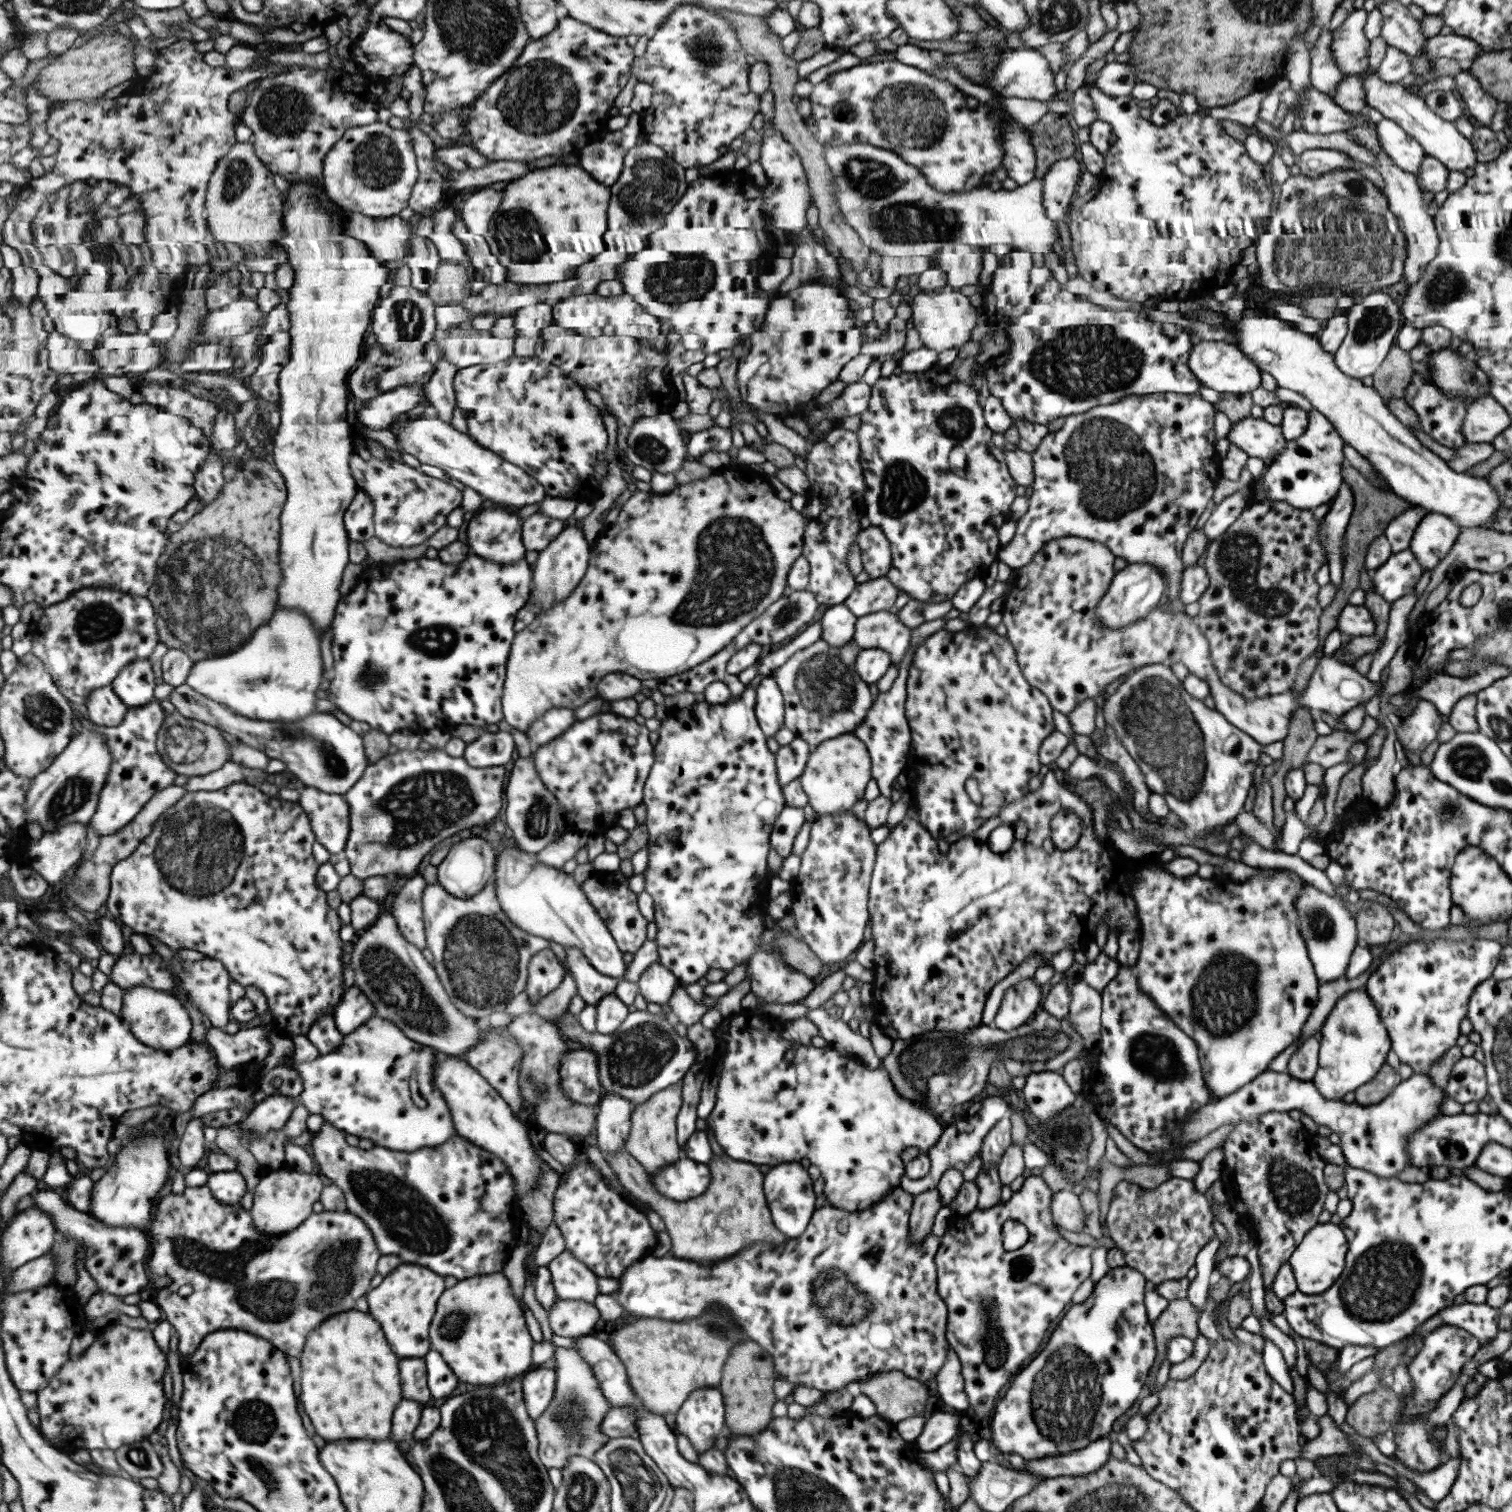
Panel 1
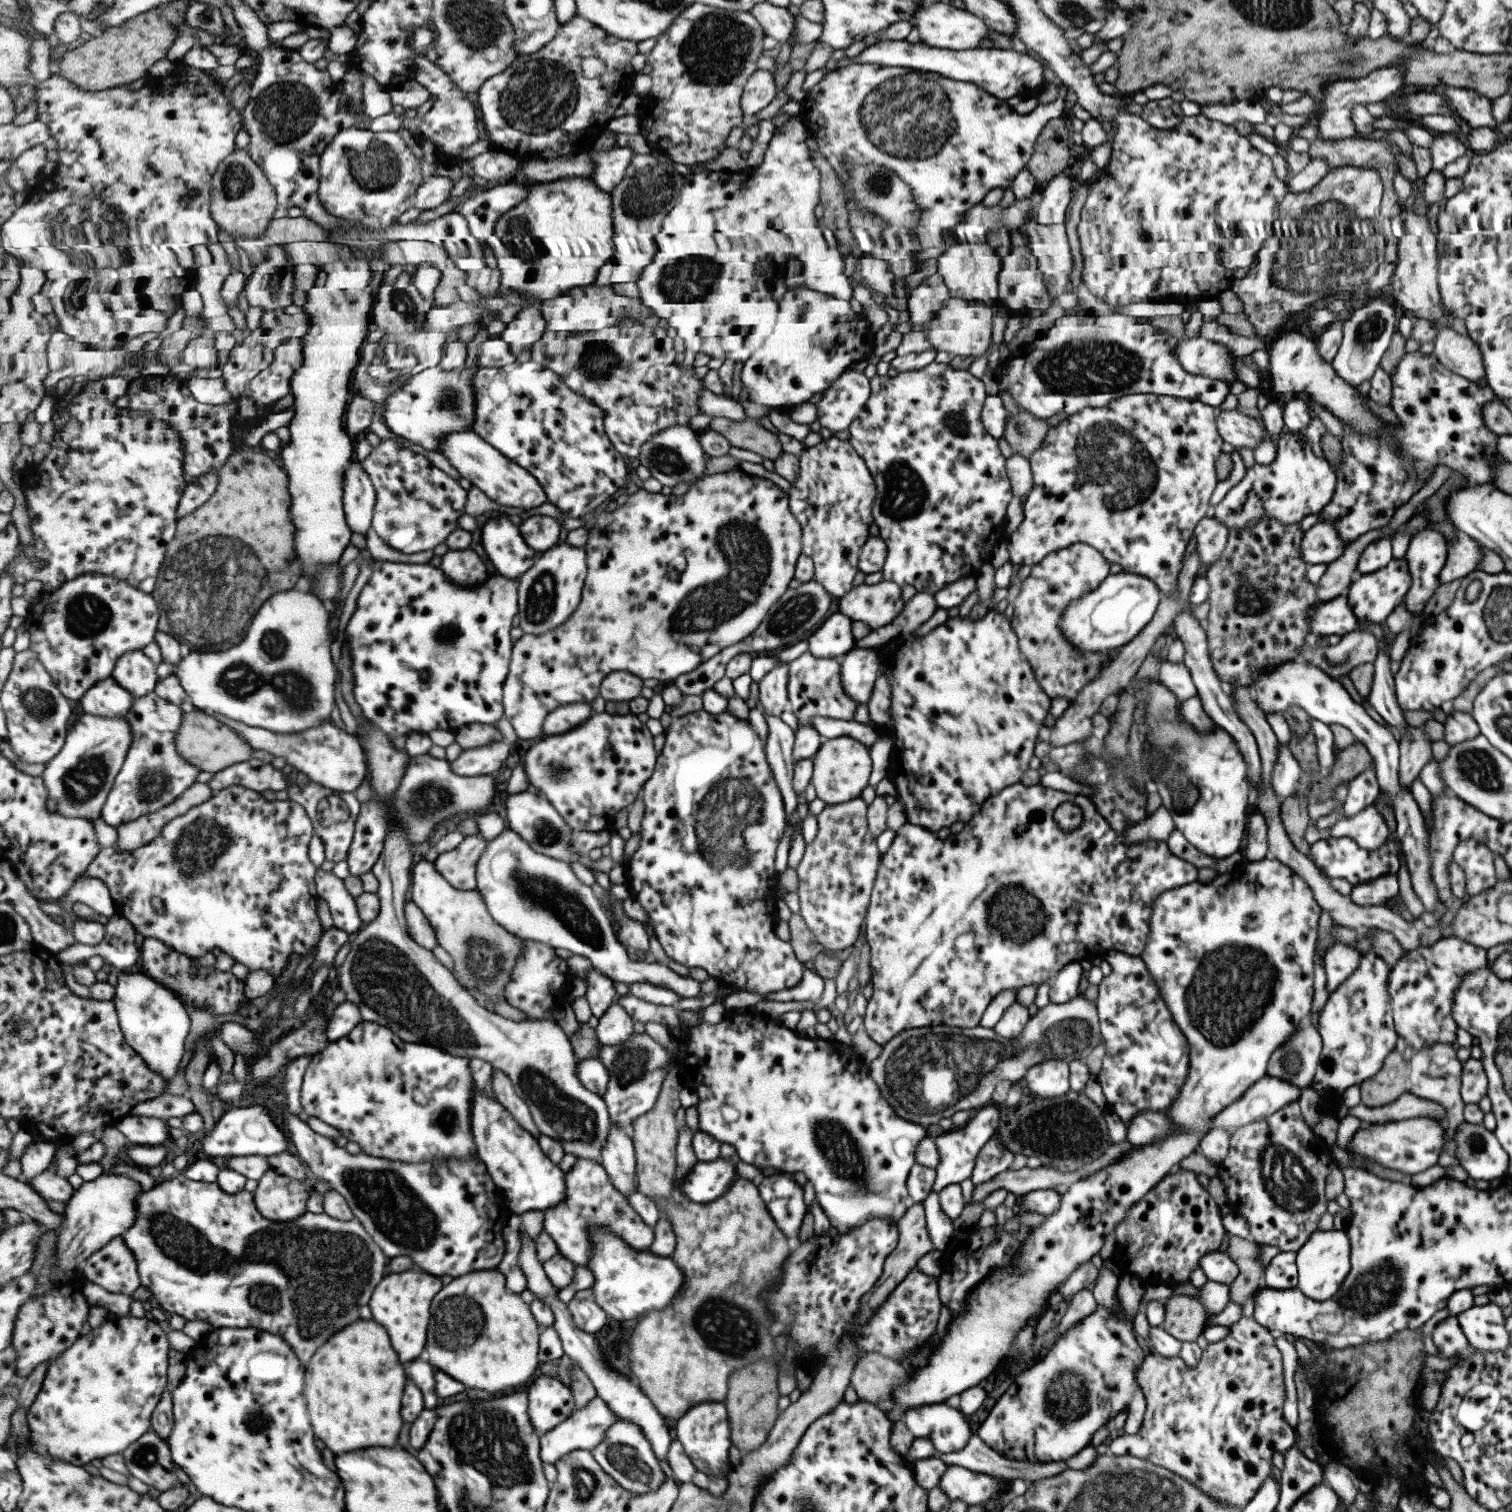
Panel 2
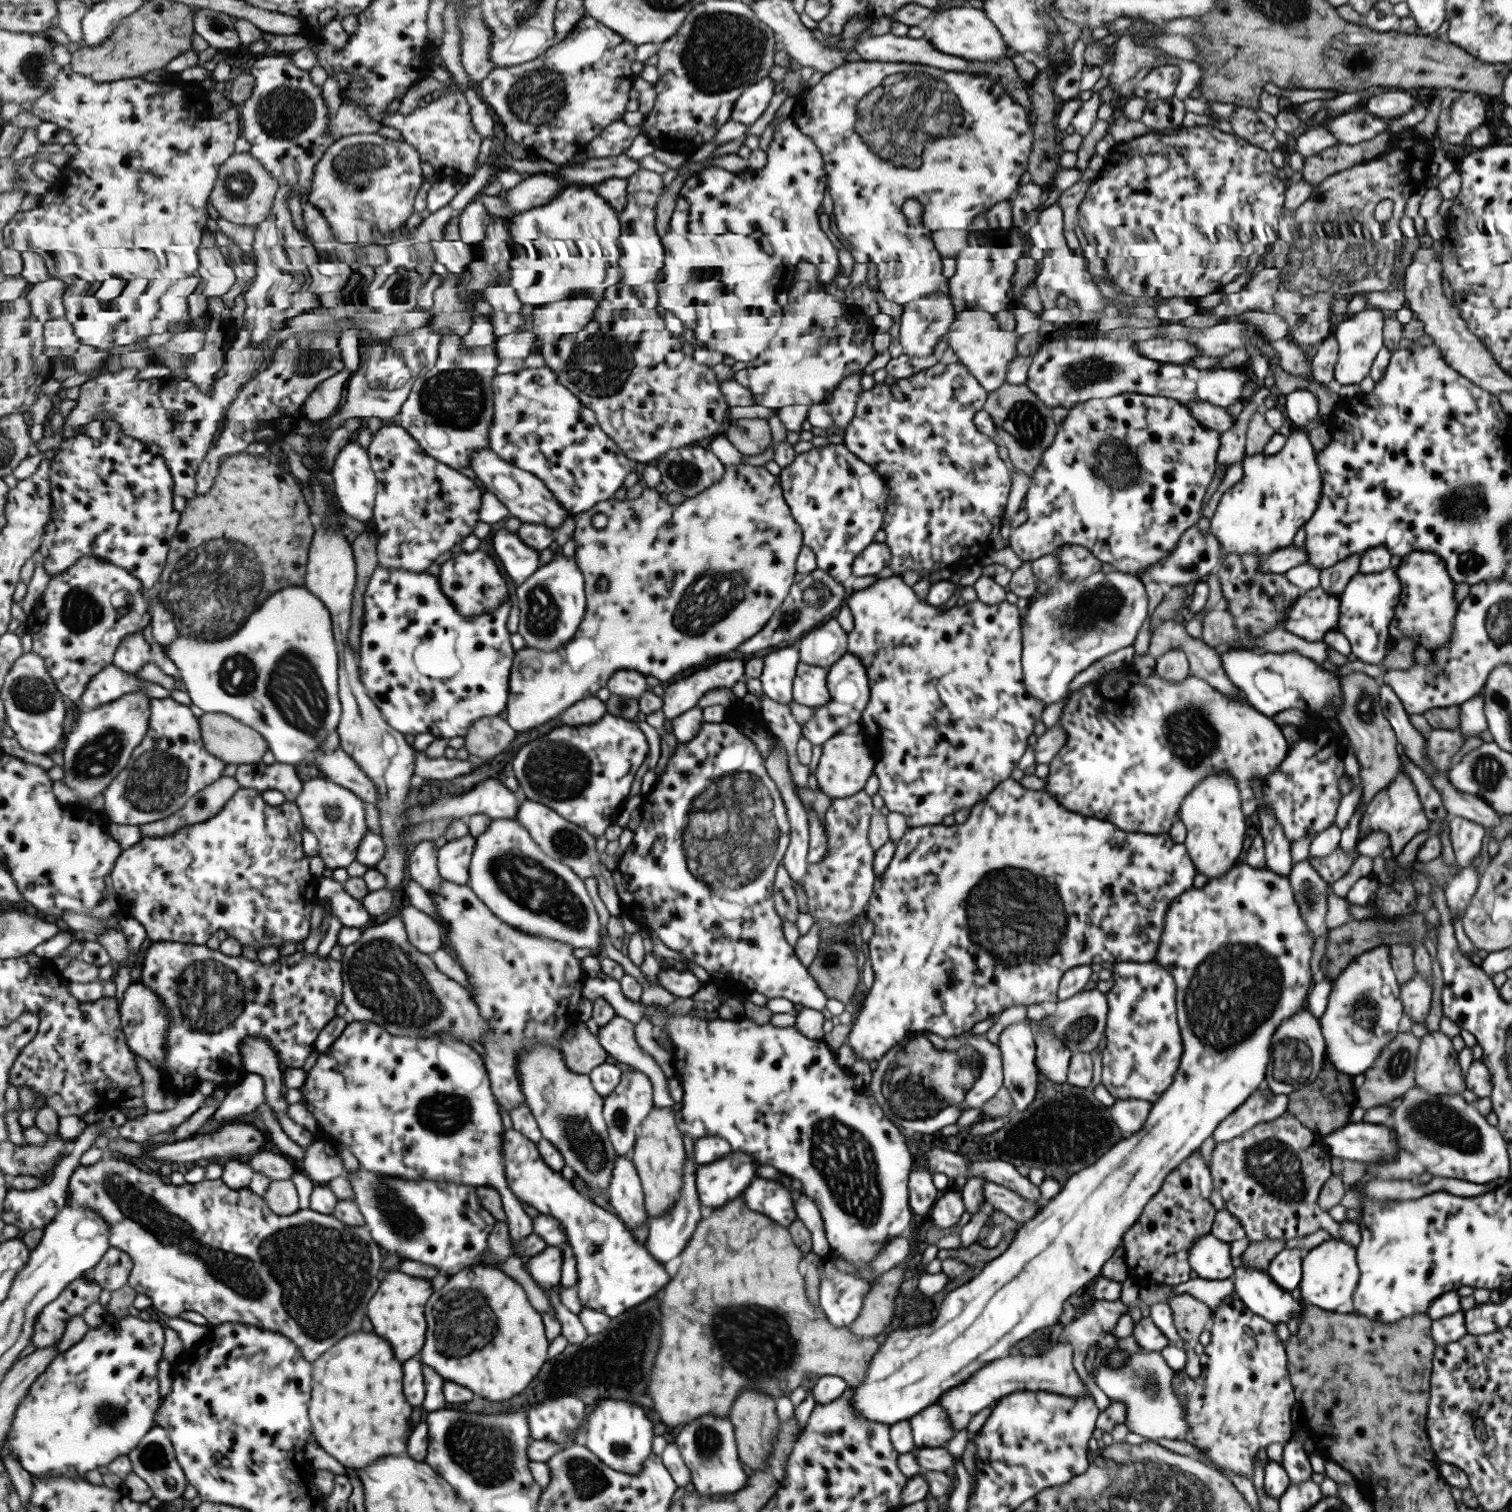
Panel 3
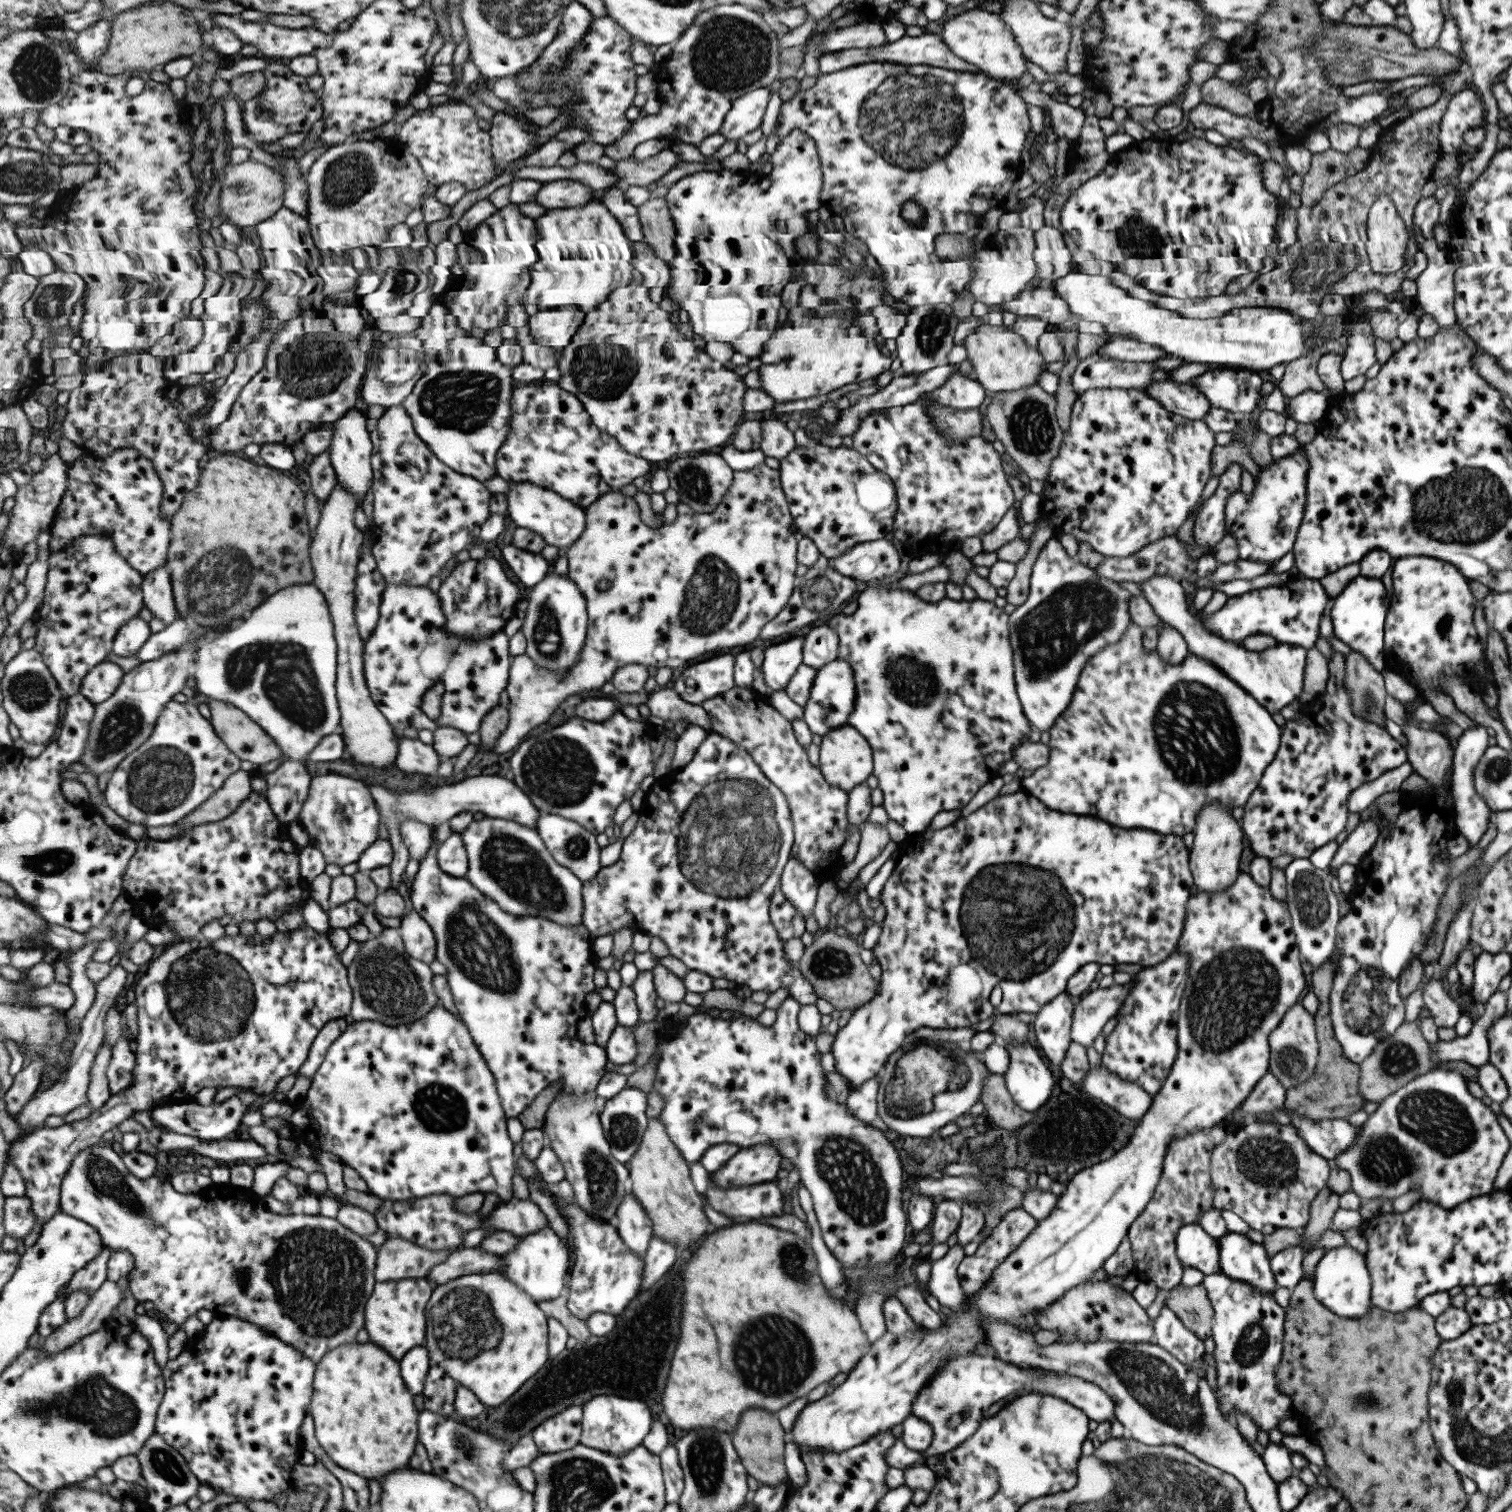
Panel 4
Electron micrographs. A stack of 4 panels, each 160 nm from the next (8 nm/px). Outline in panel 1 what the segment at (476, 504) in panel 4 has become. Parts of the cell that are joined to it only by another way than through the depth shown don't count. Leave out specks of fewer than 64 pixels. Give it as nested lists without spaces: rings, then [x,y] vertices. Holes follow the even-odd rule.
[[[356,453],[350,460],[358,488],[366,490],[375,508],[376,538],[393,547],[413,547],[427,543],[440,528],[448,524],[448,516],[461,507],[463,492],[451,483],[433,478],[403,463],[395,455],[386,461],[363,460]]]

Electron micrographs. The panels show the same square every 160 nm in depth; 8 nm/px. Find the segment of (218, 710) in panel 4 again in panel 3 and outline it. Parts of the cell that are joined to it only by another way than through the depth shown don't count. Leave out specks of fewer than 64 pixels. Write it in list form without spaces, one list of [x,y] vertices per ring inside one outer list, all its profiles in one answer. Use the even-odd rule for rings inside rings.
[[[223,712],[204,713],[199,719],[205,749],[227,765],[256,764],[263,760],[269,744],[257,729]]]

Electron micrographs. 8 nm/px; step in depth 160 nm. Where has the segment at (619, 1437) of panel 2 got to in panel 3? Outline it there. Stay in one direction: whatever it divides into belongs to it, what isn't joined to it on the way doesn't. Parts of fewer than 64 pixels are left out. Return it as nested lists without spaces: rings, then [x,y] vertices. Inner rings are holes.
[[[599,1400],[596,1409],[588,1418],[589,1426],[585,1445],[589,1447],[607,1466],[626,1472],[639,1474],[649,1456],[654,1454],[655,1428],[647,1412],[631,1402],[623,1400]]]

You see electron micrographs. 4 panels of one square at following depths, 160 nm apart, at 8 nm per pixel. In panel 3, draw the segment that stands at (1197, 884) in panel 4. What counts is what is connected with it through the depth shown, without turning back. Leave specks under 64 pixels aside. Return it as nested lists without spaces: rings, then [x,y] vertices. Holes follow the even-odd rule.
[[[1227,772],[1203,778],[1195,788],[1185,793],[1177,818],[1185,826],[1183,846],[1197,874],[1207,877],[1207,881],[1213,880],[1236,864],[1239,852],[1243,850],[1241,842],[1246,822],[1241,813],[1239,790]]]

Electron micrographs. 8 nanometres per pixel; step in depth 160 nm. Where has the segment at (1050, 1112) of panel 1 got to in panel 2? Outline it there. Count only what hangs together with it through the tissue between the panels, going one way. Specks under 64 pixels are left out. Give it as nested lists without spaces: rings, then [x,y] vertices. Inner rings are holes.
[[[1056,1057],[1038,1062],[1022,1076],[1023,1086],[1037,1098],[1061,1096],[1069,1089],[1068,1063]]]

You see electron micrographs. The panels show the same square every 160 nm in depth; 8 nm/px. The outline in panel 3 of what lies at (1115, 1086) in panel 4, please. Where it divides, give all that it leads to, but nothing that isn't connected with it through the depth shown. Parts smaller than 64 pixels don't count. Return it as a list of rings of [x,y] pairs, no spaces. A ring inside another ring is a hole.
[[[1135,1098],[1114,1099],[1110,1115],[1122,1138],[1127,1138],[1143,1126],[1152,1103]]]

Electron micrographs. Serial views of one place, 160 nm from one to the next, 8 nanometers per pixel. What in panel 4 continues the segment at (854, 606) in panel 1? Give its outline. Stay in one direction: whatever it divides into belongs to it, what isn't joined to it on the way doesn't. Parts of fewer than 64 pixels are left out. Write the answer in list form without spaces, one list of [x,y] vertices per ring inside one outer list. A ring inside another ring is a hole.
[[[868,583],[867,588],[857,594],[856,609],[849,616],[839,613],[825,624],[837,633],[839,639],[837,659],[844,660],[853,671],[856,697],[847,723],[865,738],[871,748],[872,775],[877,779],[877,788],[881,790],[883,796],[880,806],[883,807],[890,820],[903,827],[906,834],[927,829],[931,819],[939,812],[963,809],[977,790],[990,779],[999,776],[1001,765],[1011,760],[1011,753],[1021,745],[1022,737],[1027,737],[1032,730],[1031,724],[1022,713],[1016,695],[1012,648],[1009,644],[1008,615],[1003,611],[1003,607],[998,608],[993,601],[983,599],[967,601],[962,598],[953,600],[945,597],[935,603],[929,603],[921,600],[910,590]]]

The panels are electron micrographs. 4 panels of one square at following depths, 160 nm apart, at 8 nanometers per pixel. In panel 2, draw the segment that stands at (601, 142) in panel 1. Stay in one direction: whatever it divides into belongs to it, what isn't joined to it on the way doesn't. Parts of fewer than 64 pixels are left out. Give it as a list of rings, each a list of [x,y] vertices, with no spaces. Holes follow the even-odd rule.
[[[613,147],[608,151],[590,151],[594,162],[592,178],[600,189],[612,193],[613,189],[625,179],[626,170],[631,164],[637,150],[626,147]]]

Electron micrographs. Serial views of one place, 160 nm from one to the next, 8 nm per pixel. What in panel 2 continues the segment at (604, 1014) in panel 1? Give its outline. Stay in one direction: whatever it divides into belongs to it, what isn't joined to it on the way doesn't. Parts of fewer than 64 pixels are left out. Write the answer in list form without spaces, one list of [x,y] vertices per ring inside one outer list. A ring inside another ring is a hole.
[[[613,1003],[596,1028],[598,1039],[606,1045],[624,1043],[635,1030],[635,1022],[621,1003]]]

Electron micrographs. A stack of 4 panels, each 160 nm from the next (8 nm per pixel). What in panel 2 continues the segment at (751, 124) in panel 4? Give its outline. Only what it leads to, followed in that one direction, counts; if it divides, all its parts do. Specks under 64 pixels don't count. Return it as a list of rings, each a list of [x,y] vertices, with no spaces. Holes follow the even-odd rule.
[[[765,70],[753,72],[743,86],[741,108],[744,116],[748,117],[759,112],[771,102],[774,96],[776,90],[772,74]]]

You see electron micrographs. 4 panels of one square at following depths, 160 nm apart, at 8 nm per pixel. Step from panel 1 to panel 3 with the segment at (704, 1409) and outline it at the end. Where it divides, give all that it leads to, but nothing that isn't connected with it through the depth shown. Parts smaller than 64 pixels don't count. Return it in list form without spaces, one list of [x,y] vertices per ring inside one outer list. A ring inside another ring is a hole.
[[[703,1415],[682,1427],[675,1442],[691,1469],[692,1482],[699,1496],[709,1496],[711,1499],[723,1494],[733,1494],[746,1484],[747,1475],[739,1463],[734,1428],[728,1417],[715,1418],[715,1416]]]

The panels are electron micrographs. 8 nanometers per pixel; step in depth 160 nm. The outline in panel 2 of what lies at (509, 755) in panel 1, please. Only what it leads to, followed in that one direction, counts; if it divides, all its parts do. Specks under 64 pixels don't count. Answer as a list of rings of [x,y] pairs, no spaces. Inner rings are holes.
[[[497,741],[497,744],[463,750],[459,758],[453,760],[451,763],[449,762],[449,764],[451,764],[451,768],[457,776],[471,778],[492,775],[509,758],[509,752],[511,752],[510,744]]]

